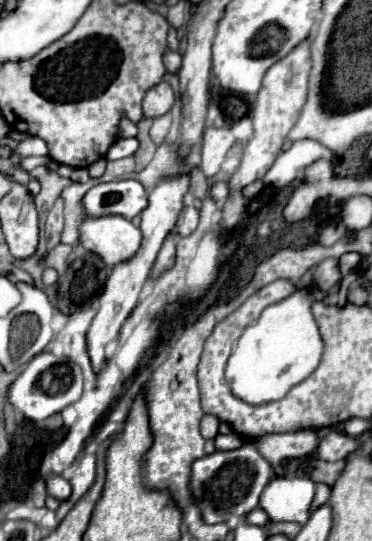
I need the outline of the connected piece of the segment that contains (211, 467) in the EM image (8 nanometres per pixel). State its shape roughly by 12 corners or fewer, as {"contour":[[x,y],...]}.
{"contour":[[252,442],[192,462],[206,524],[246,516],[272,478]]}

